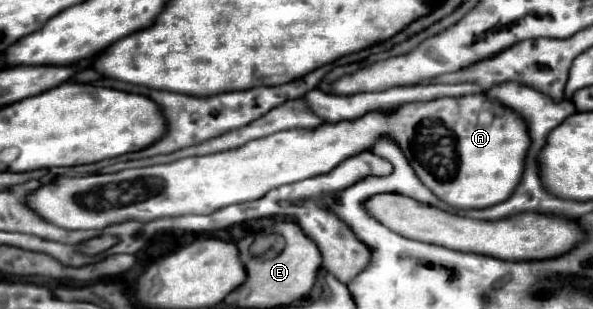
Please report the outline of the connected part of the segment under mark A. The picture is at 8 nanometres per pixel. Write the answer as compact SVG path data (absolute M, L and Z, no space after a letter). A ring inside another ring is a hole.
M477 93L465 97L441 97L433 101L405 103L393 111L371 111L353 121L339 123L323 123L319 129L289 129L279 131L263 139L249 141L247 145L223 153L203 155L203 157L187 157L167 165L143 167L143 169L125 169L113 175L87 175L87 177L57 177L47 185L35 189L27 199L27 207L45 219L51 225L63 229L105 229L107 225L137 219L137 221L153 221L159 217L175 217L175 215L209 215L217 209L223 209L233 203L253 201L263 197L267 191L297 183L321 173L329 173L341 161L359 155L371 149L381 137L391 139L397 147L401 147L409 165L415 169L417 177L423 181L433 195L443 199L447 205L455 209L483 209L497 203L507 201L513 195L515 187L521 181L525 169L525 157L531 147L531 135L527 123L513 109L505 107L497 99Z

